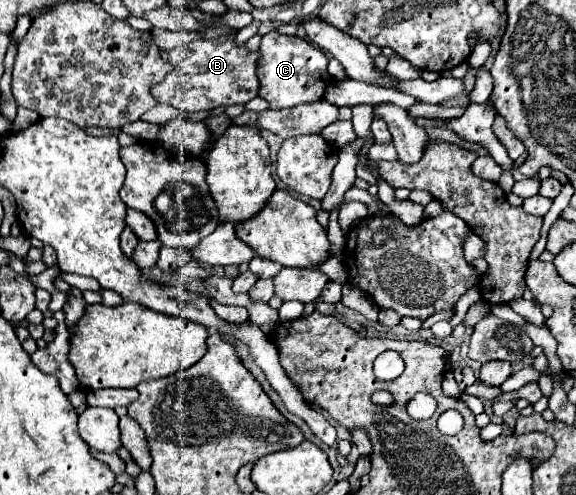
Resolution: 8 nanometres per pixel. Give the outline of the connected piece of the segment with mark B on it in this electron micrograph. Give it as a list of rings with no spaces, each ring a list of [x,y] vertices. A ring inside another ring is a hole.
[[[225,35],[221,39],[195,39],[189,41],[173,51],[161,51],[161,57],[175,67],[159,85],[151,87],[151,95],[155,97],[157,103],[167,103],[179,109],[183,115],[197,113],[197,111],[211,111],[217,107],[227,107],[227,105],[245,105],[253,97],[257,97],[259,91],[259,79],[257,79],[257,63],[259,63],[259,51],[249,51],[245,45],[239,45],[235,41],[235,35]]]

